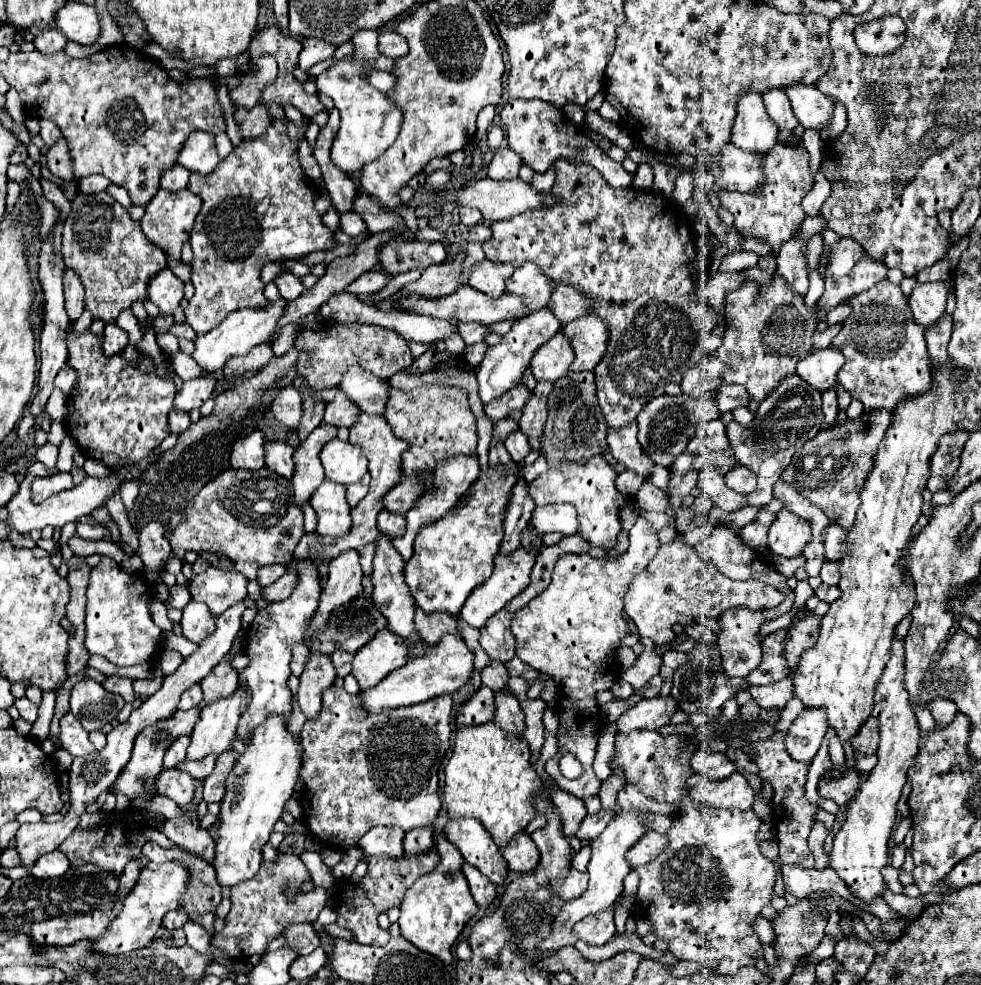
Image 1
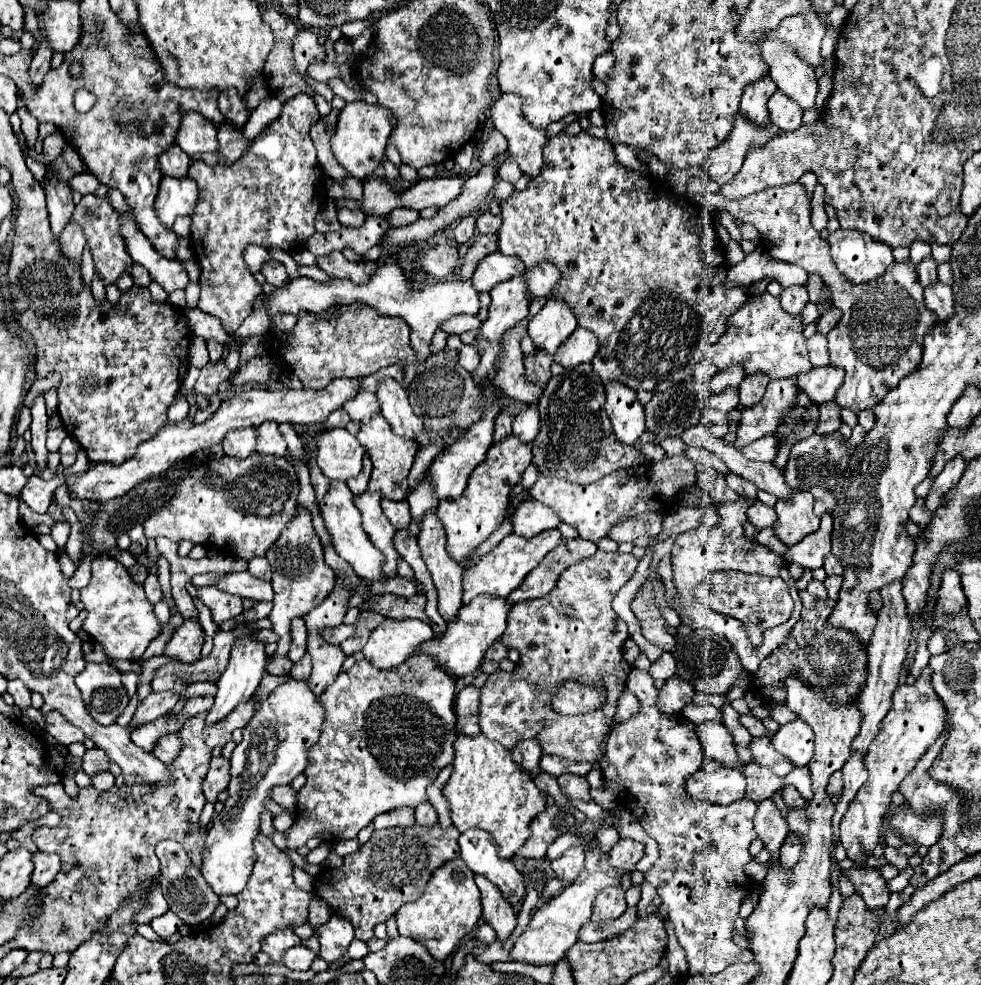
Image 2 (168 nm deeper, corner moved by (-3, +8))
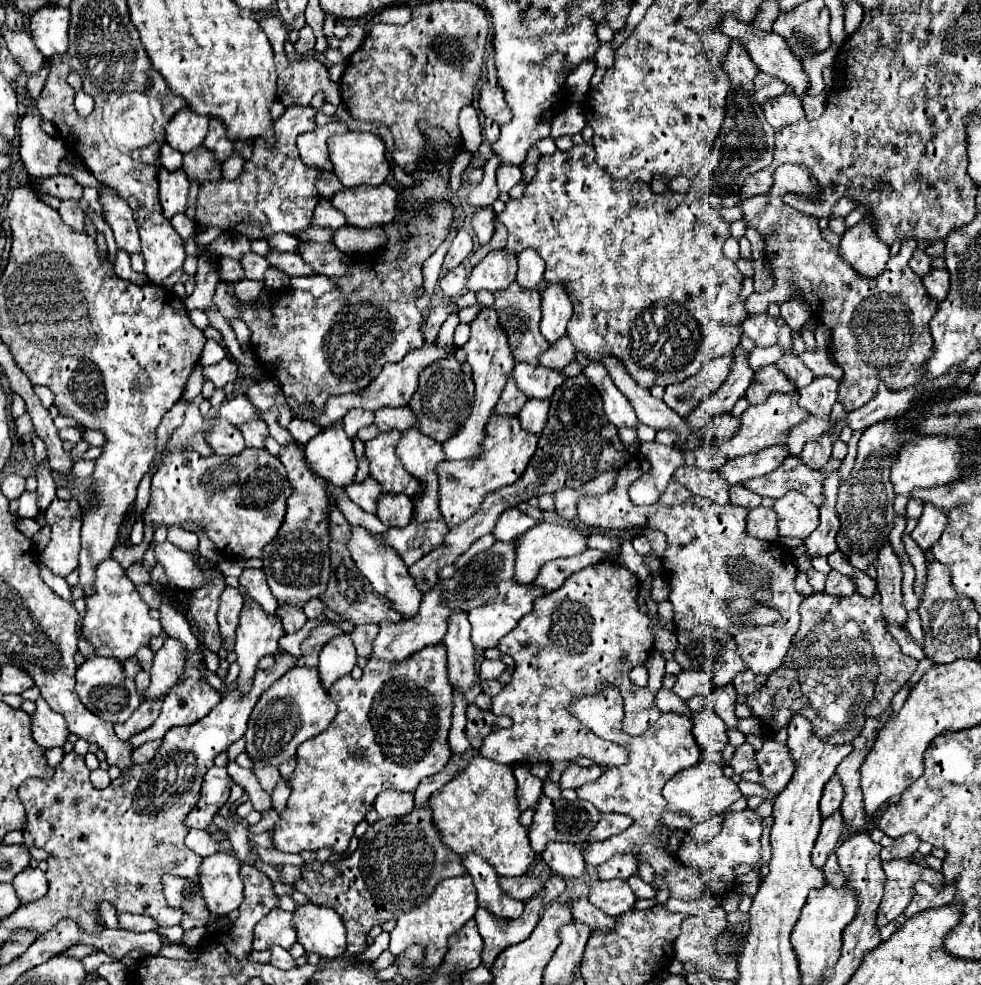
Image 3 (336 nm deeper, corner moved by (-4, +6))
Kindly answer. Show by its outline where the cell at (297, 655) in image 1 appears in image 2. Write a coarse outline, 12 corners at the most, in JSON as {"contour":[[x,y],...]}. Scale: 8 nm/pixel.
{"contour":[[298,617],[292,621],[290,661],[298,663],[306,653],[306,629]]}

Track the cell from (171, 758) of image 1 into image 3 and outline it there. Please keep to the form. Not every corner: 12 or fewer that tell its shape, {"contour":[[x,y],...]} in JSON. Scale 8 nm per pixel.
{"contour":[[149,741],[131,753],[133,763],[153,759],[161,741]]}

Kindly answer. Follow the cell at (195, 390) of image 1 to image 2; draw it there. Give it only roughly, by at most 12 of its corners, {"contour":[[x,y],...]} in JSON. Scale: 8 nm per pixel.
{"contour":[[222,361],[202,367],[194,391],[216,395],[230,371]]}

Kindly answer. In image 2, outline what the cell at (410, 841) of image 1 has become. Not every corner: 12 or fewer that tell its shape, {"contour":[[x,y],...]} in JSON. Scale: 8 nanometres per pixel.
{"contour":[[430,803],[416,807],[416,823],[434,827],[438,815]]}

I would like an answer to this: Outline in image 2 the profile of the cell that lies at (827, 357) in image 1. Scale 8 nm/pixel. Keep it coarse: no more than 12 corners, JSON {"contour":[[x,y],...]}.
{"contour":[[826,365],[798,375],[816,403],[832,401],[844,369]]}

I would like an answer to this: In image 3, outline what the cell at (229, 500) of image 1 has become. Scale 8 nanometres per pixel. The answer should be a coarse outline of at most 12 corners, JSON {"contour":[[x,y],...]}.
{"contour":[[175,449],[145,523],[261,557],[291,487],[267,449]]}

